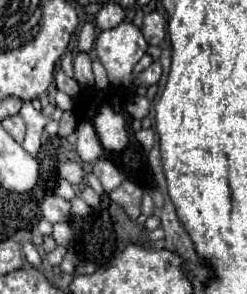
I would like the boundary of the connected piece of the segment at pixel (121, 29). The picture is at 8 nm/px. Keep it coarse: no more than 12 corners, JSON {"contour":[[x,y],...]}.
{"contour":[[123,21],[99,33],[109,83],[129,87],[147,41]]}

